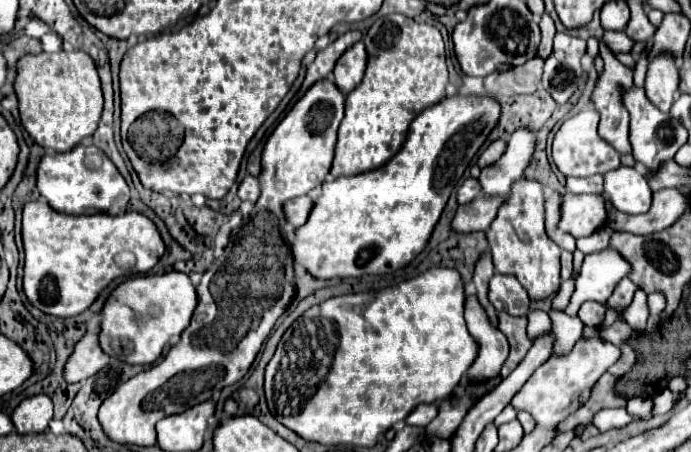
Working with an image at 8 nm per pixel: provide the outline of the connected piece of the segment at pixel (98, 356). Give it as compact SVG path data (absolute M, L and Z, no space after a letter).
M100 327L86 333L76 343L76 349L74 349L74 353L68 359L66 369L64 369L64 379L68 379L68 383L84 381L108 365L110 357L100 349L98 333L100 333Z

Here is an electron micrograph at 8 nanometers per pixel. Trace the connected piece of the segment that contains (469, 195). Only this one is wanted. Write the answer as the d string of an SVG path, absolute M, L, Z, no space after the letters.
M466 179L464 183L462 183L462 187L458 189L458 195L456 195L456 199L458 199L458 205L464 205L464 203L470 203L474 197L478 197L480 195L480 185L478 185L478 181L476 179Z

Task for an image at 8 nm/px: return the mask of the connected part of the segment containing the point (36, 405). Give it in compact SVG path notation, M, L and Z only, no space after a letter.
M34 395L24 399L12 413L12 423L18 433L42 433L52 419L52 399Z

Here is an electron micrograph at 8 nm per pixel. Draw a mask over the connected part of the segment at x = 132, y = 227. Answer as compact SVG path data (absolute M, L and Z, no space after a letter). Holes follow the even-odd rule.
M32 201L24 207L22 219L22 239L24 239L24 293L34 307L48 315L56 317L74 317L86 311L98 295L122 275L140 275L150 271L158 259L166 253L166 245L160 237L158 227L142 213L124 213L124 215L64 215L54 211L46 201ZM130 253L132 265L118 263L118 255Z

